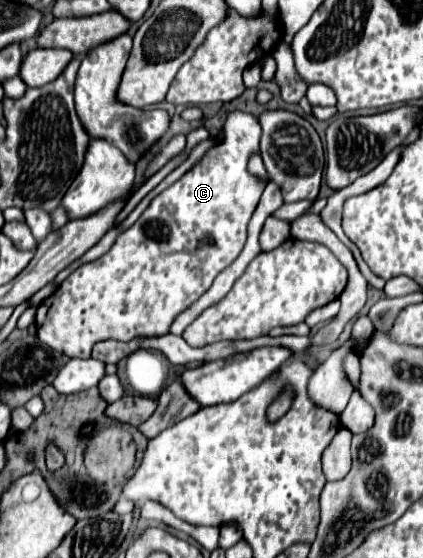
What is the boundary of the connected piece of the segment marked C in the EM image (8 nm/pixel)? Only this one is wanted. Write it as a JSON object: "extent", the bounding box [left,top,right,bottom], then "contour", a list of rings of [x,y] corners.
{"extent":[36,111,264,359],"contour":[[[234,111],[228,115],[224,131],[224,141],[216,143],[200,163],[196,163],[172,187],[162,191],[140,219],[116,237],[106,255],[78,267],[58,291],[40,303],[36,309],[38,339],[68,357],[88,359],[98,341],[132,341],[134,337],[156,337],[168,333],[174,317],[208,291],[216,275],[242,251],[246,241],[246,221],[250,221],[264,191],[264,181],[252,177],[246,169],[250,155],[258,151],[262,135],[258,119],[250,113]]]}

